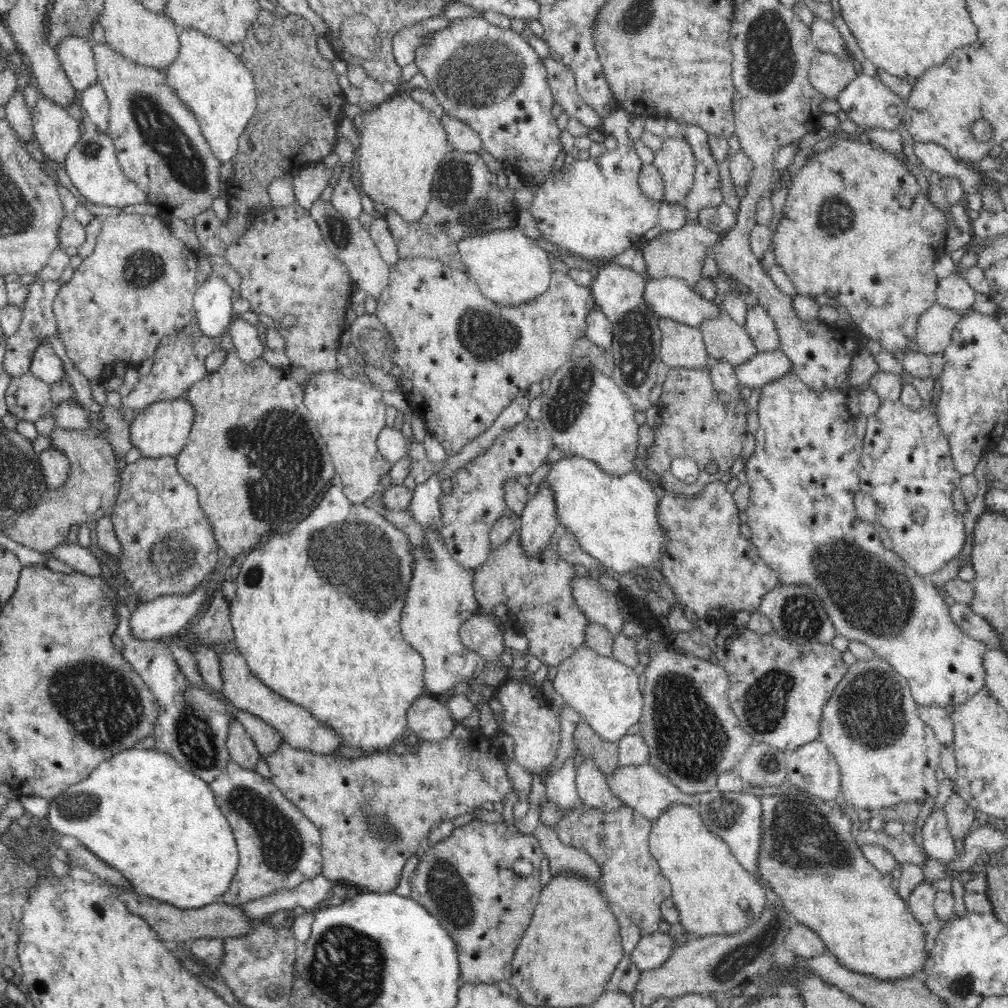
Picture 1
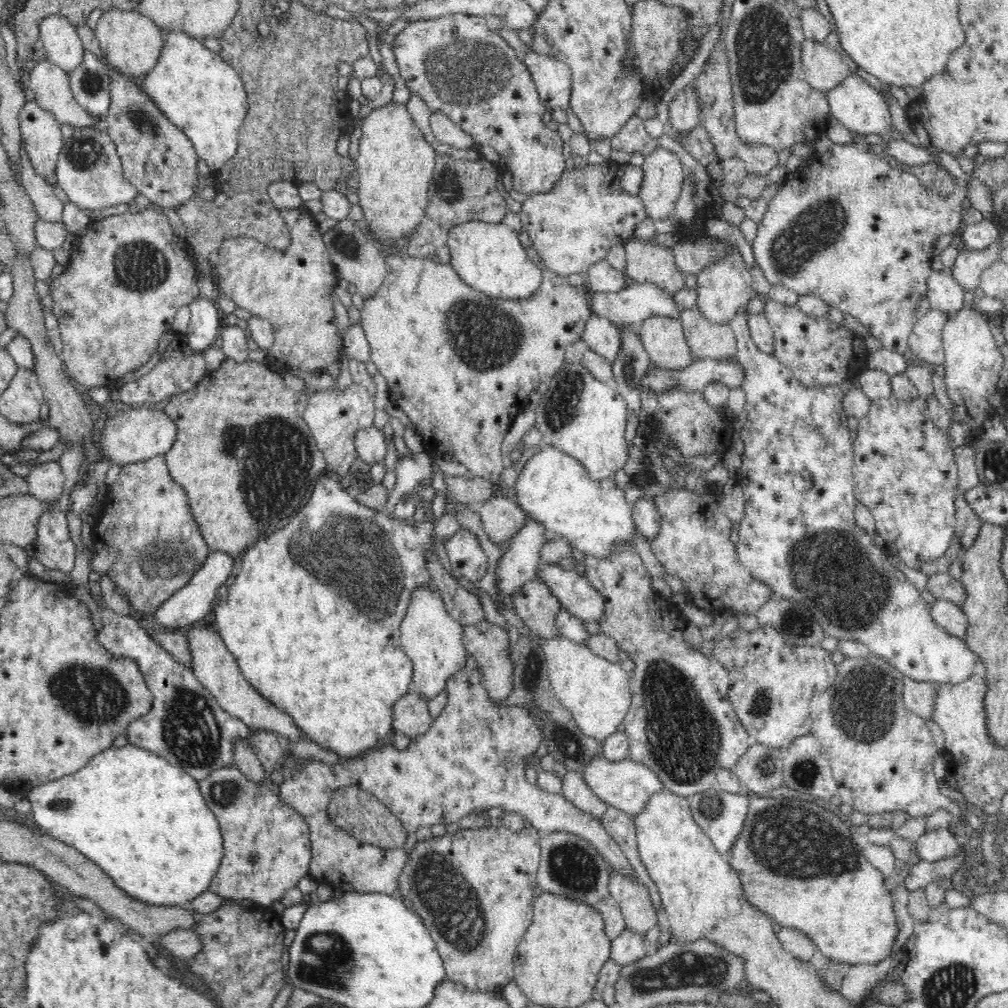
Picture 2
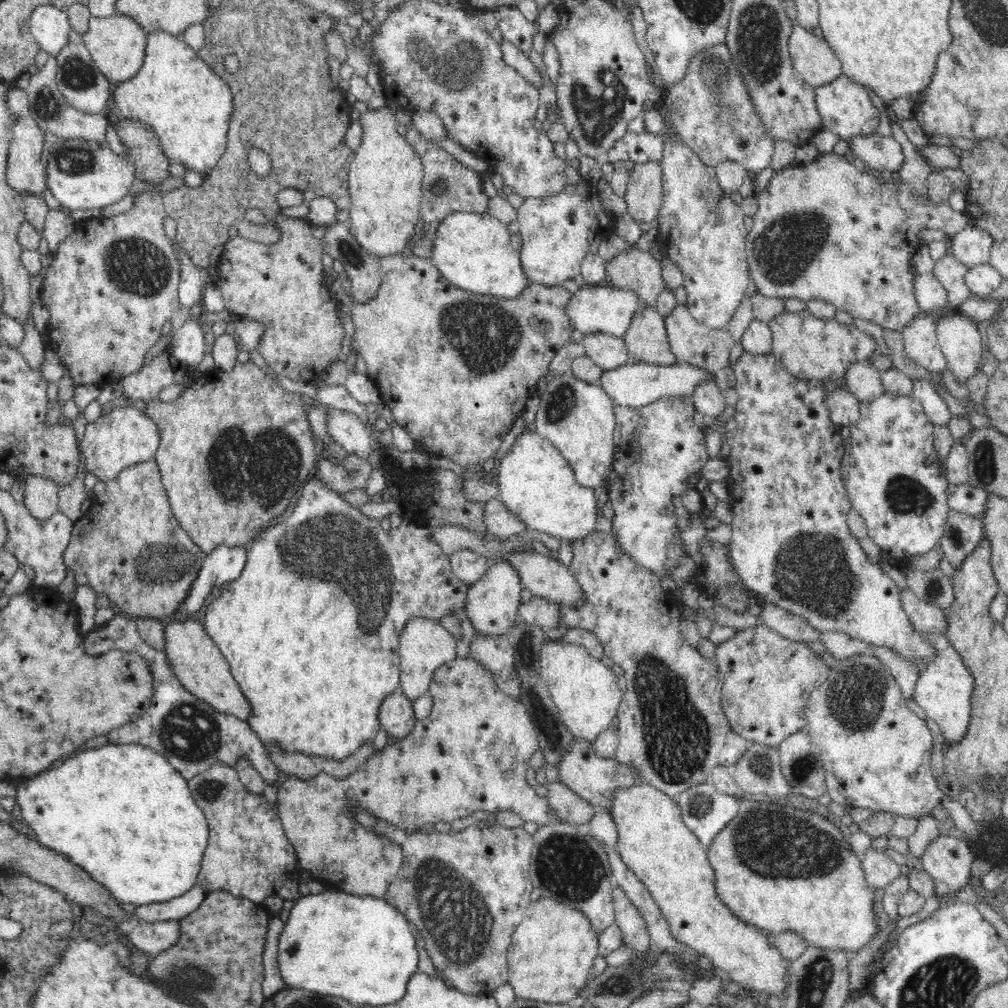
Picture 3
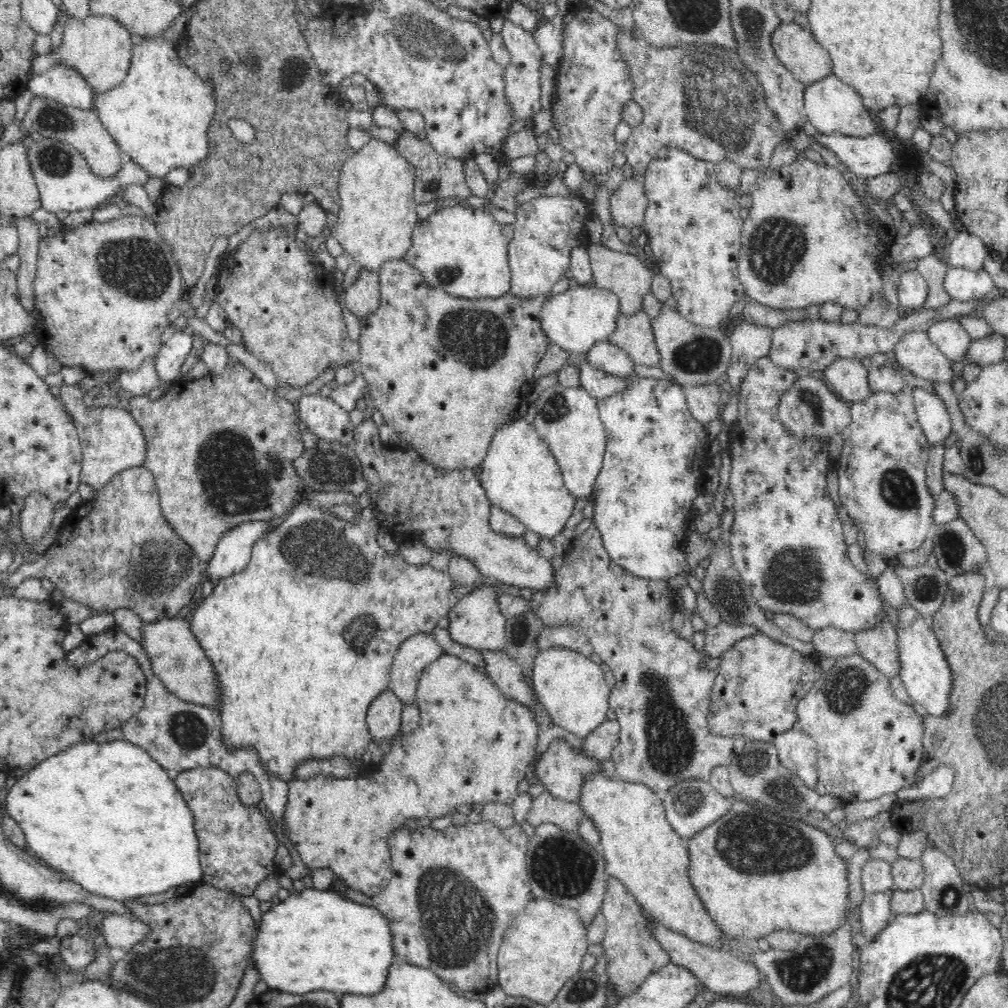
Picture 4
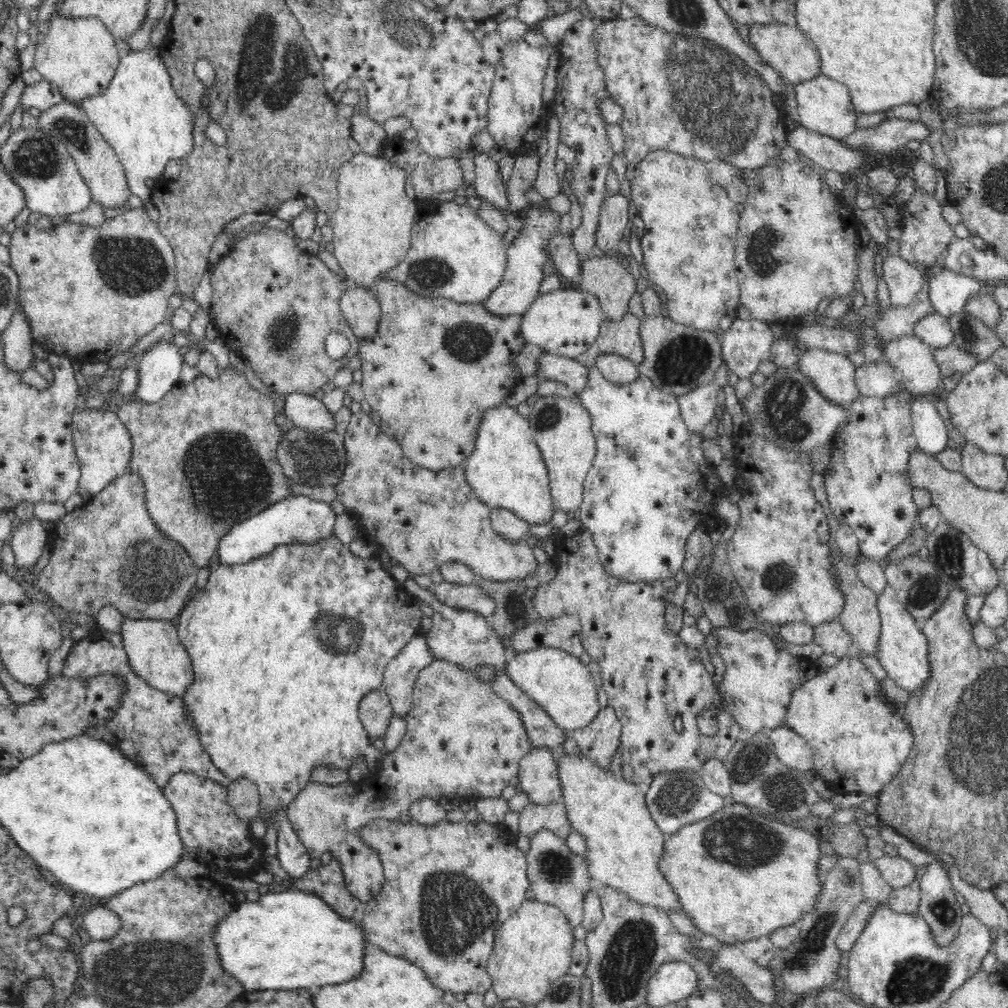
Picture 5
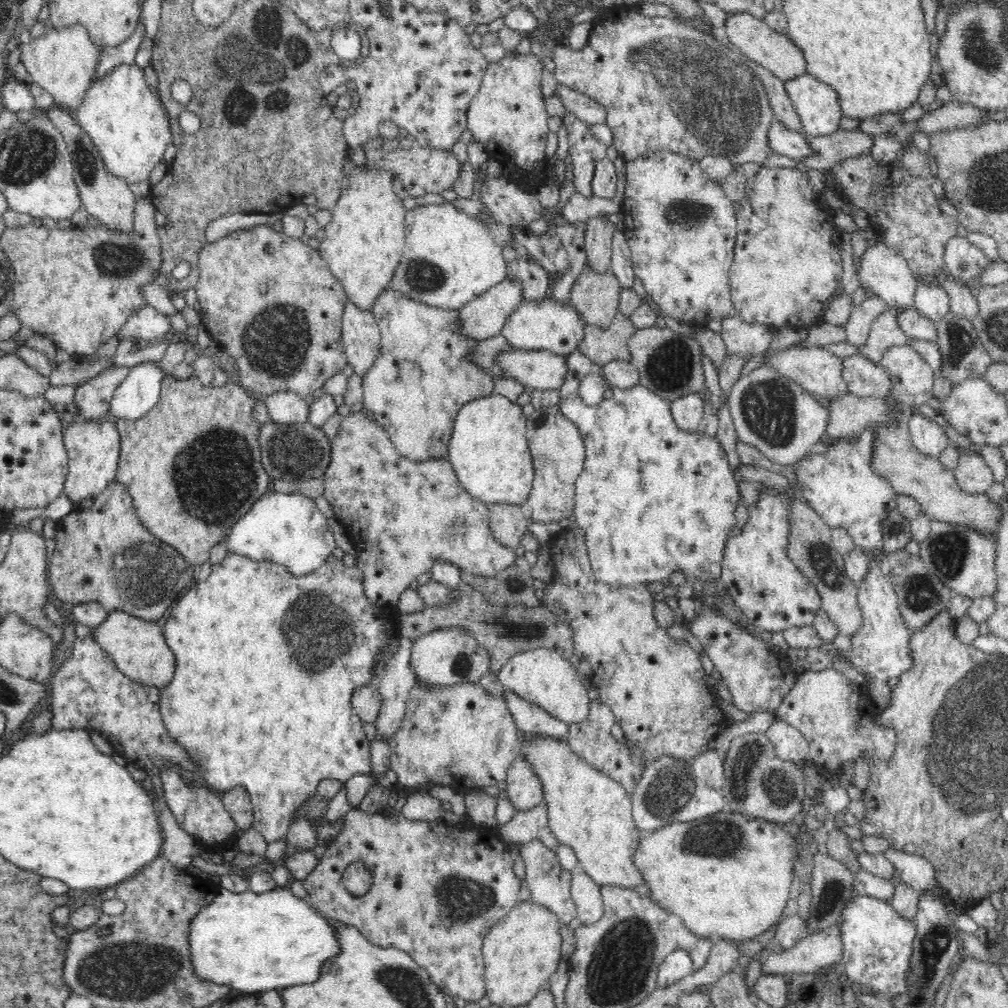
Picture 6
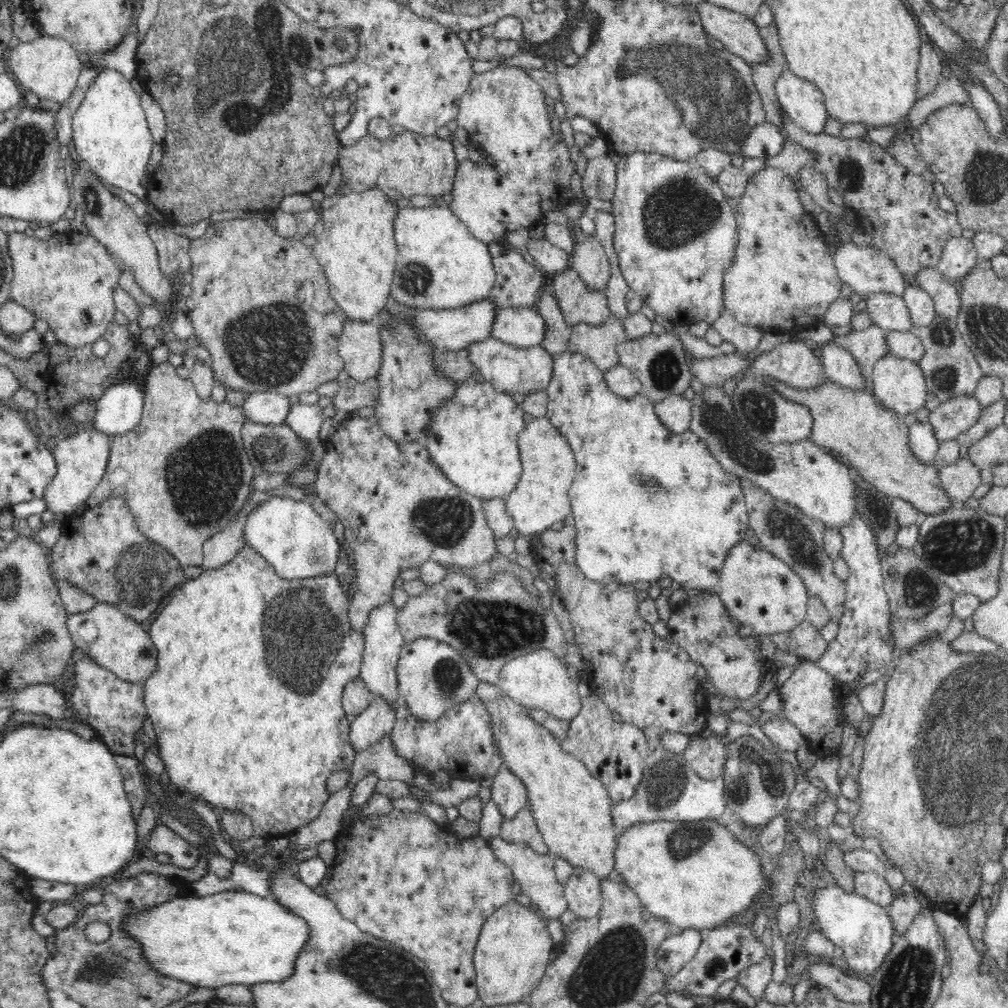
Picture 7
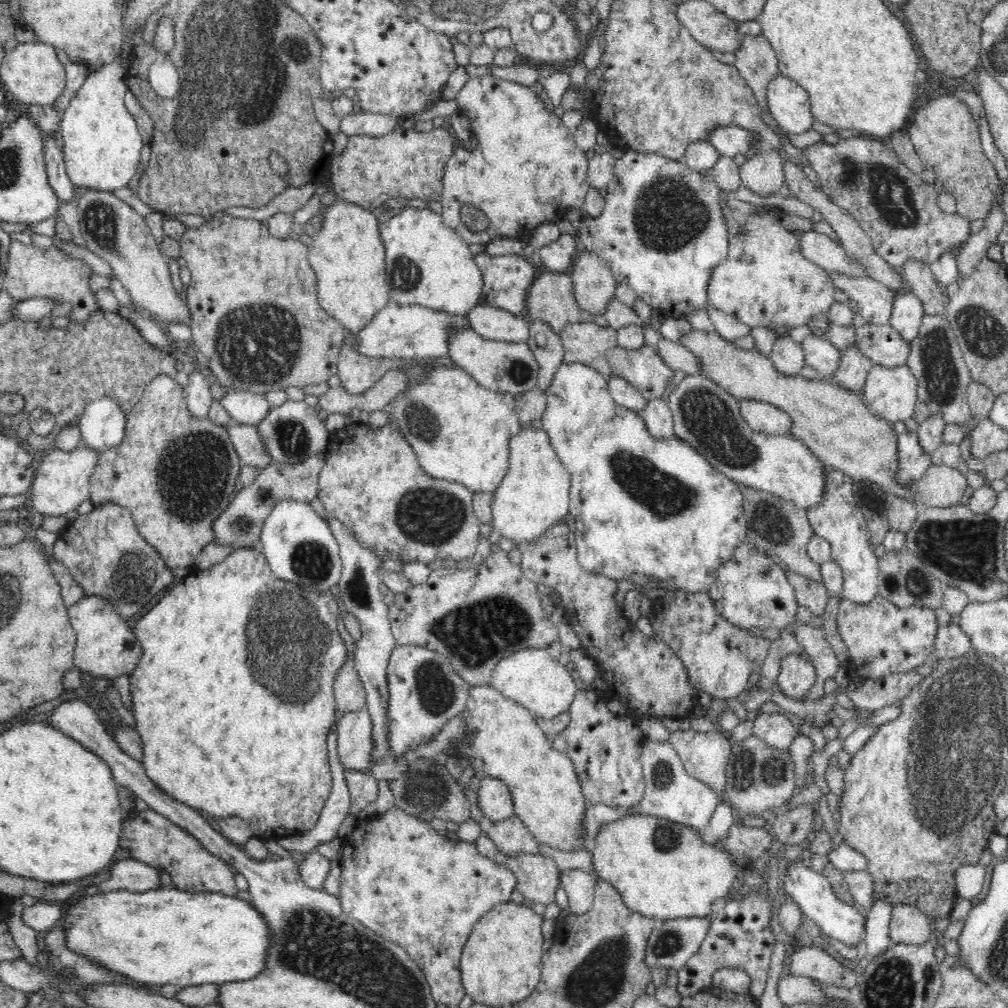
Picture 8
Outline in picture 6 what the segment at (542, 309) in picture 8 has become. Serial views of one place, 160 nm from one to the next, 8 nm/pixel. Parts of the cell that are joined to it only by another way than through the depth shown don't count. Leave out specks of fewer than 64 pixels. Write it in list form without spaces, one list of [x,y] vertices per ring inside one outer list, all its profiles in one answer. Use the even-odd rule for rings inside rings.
[[[587,264],[572,284],[570,303],[585,324],[606,327],[618,312],[621,291],[612,270],[600,273]]]

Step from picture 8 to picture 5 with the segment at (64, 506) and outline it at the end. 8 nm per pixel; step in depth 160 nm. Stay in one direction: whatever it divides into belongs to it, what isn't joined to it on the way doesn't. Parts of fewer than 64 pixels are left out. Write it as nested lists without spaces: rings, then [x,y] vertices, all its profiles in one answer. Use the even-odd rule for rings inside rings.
[[[106,411],[104,422],[100,422],[94,432],[80,434],[74,429],[73,446],[81,471],[78,492],[87,500],[129,470],[133,448],[131,433],[127,430],[127,426],[120,422],[118,414],[114,411]]]

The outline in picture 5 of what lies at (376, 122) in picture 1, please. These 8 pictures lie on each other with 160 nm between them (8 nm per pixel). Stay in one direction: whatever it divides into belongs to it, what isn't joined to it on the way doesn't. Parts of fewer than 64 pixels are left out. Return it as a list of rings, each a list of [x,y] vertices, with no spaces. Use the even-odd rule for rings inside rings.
[[[364,151],[344,161],[337,180],[338,211],[329,217],[332,226],[333,254],[347,276],[349,285],[375,289],[376,284],[391,268],[406,260],[411,249],[411,228],[418,216],[420,203],[406,193],[406,171],[386,159],[386,153],[368,155]]]

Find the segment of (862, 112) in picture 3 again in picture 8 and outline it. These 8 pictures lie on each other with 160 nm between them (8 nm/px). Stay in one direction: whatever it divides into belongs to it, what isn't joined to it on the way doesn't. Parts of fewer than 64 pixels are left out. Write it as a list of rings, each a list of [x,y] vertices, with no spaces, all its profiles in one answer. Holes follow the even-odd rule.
[[[776,76],[768,84],[768,109],[786,133],[800,134],[814,124],[810,111],[810,95],[804,87],[786,76]]]

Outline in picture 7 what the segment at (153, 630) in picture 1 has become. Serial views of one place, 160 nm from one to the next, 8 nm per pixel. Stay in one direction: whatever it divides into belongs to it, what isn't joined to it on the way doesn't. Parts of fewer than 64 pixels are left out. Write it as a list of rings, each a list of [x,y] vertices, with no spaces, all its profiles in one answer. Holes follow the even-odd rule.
[[[271,497],[258,504],[250,512],[245,522],[244,543],[257,550],[273,567],[276,573],[284,579],[305,579],[320,577],[334,572],[335,564],[340,560],[340,545],[334,537],[333,527],[314,511],[307,500],[296,501],[289,497]]]

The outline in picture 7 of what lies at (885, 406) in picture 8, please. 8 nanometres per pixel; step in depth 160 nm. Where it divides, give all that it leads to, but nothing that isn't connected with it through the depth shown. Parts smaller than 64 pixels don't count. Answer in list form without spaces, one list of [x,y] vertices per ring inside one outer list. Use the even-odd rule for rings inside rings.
[[[888,353],[876,362],[872,370],[871,390],[876,400],[883,408],[892,410],[900,417],[916,414],[926,403],[926,379],[920,365],[910,359],[898,358]]]

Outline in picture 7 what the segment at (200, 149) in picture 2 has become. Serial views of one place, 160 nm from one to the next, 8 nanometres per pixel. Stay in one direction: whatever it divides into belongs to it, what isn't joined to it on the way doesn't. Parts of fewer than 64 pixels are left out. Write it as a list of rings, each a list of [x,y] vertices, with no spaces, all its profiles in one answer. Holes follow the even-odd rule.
[[[103,70],[88,86],[84,100],[72,118],[71,142],[74,156],[100,180],[147,202],[147,188],[140,182],[146,174],[154,141],[140,105],[140,95],[120,72]]]

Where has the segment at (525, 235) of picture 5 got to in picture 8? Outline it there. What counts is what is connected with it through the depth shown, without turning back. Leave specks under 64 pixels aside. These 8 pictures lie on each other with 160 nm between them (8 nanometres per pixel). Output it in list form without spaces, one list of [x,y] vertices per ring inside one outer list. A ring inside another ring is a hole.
[[[389,303],[356,335],[356,351],[374,358],[388,359],[395,365],[415,361],[446,360],[448,357],[448,332],[452,328],[469,328],[466,315],[452,315],[420,305]]]

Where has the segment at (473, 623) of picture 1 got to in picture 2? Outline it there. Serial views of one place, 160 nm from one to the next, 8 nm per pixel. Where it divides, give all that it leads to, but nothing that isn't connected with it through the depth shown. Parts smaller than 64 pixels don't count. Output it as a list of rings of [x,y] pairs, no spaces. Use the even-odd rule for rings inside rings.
[[[487,620],[480,621],[463,627],[463,645],[470,656],[474,656],[482,673],[482,683],[489,692],[492,700],[501,701],[506,699],[513,689],[512,671],[514,663],[511,659],[512,647],[509,645],[508,632]]]

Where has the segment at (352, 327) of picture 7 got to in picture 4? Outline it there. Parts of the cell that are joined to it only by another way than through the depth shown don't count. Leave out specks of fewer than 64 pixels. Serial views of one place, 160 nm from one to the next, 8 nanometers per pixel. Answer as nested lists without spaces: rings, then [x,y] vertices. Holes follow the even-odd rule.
[[[360,267],[358,278],[344,292],[344,302],[359,320],[371,315],[380,302],[379,273]]]

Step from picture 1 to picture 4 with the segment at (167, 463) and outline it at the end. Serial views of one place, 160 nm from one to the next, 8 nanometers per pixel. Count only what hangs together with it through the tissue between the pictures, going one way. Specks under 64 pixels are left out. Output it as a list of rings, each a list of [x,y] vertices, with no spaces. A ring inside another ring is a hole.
[[[142,465],[124,470],[115,478],[108,481],[102,488],[99,488],[91,501],[86,501],[80,504],[76,509],[73,509],[65,520],[62,528],[60,528],[60,533],[57,542],[41,557],[34,562],[22,563],[14,573],[9,574],[10,586],[18,586],[22,584],[26,578],[48,578],[48,580],[53,582],[56,588],[63,590],[64,598],[82,602],[82,604],[88,606],[92,611],[102,610],[103,613],[110,613],[116,608],[132,609],[140,615],[144,623],[157,623],[162,619],[176,617],[179,610],[184,610],[184,606],[188,606],[189,599],[192,594],[194,594],[196,586],[200,586],[200,578],[202,576],[200,572],[206,567],[206,563],[200,562],[200,559],[196,557],[196,553],[194,553],[192,548],[177,535],[172,525],[164,519],[164,515],[162,515],[162,511],[160,510],[160,495],[158,495],[158,487],[156,487],[154,476],[150,470],[147,470]]]

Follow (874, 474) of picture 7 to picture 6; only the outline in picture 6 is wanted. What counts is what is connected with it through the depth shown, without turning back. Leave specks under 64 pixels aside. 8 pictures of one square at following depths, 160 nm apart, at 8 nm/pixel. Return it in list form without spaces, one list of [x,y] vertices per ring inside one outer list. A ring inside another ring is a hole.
[[[848,393],[844,396],[836,396],[829,400],[822,401],[829,410],[829,422],[826,428],[826,442],[828,444],[838,444],[839,440],[845,440],[848,445],[854,445],[856,438],[866,430],[866,428],[873,428],[875,432],[875,450],[873,451],[873,458],[870,460],[872,469],[882,476],[898,495],[908,495],[914,497],[920,503],[921,512],[926,513],[932,521],[942,521],[950,524],[965,524],[986,536],[996,535],[998,524],[1003,513],[1000,510],[1000,505],[992,502],[986,493],[970,494],[965,492],[956,483],[953,470],[947,470],[936,457],[930,457],[921,454],[912,443],[909,432],[909,411],[897,410],[895,406],[889,406],[889,401],[880,398],[860,397],[855,394]]]

